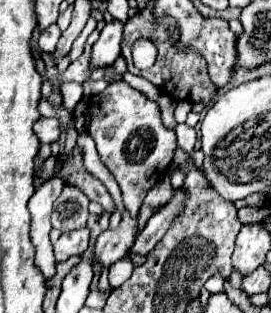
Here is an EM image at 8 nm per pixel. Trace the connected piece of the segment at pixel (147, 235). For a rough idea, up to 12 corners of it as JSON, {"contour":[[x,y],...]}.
{"contour":[[184,191],[156,211],[128,249],[128,257],[148,255],[180,213]]}

